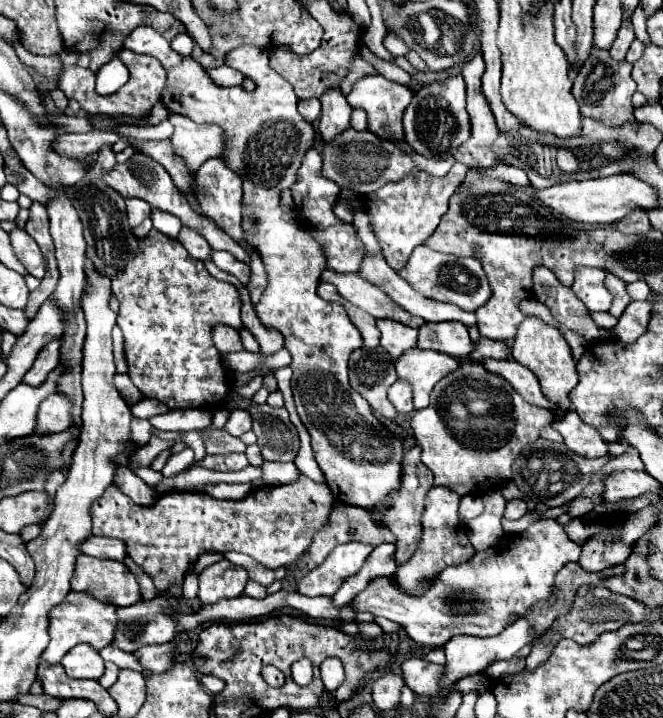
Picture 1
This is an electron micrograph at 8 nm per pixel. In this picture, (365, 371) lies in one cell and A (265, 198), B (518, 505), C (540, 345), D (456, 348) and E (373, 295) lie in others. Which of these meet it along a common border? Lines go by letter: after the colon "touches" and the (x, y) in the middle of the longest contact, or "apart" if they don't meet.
A: touches (350, 383)
B: apart
C: apart
D: apart
E: apart

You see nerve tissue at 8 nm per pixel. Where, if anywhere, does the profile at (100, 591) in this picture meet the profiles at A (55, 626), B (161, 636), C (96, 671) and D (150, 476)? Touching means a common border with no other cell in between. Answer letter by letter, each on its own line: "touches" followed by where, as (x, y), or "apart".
A: touches (94, 598)
B: touches (128, 605)
C: apart
D: apart

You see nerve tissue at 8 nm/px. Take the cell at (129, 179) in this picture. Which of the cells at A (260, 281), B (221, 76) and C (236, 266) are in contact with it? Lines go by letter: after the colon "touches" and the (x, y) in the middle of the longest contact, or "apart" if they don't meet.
A: touches (246, 251)
B: apart
C: touches (232, 254)

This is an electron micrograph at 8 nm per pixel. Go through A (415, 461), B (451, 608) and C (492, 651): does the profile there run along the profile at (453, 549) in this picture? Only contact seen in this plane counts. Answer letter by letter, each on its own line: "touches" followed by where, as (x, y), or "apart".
A: touches (421, 527)
B: touches (456, 564)
C: apart

